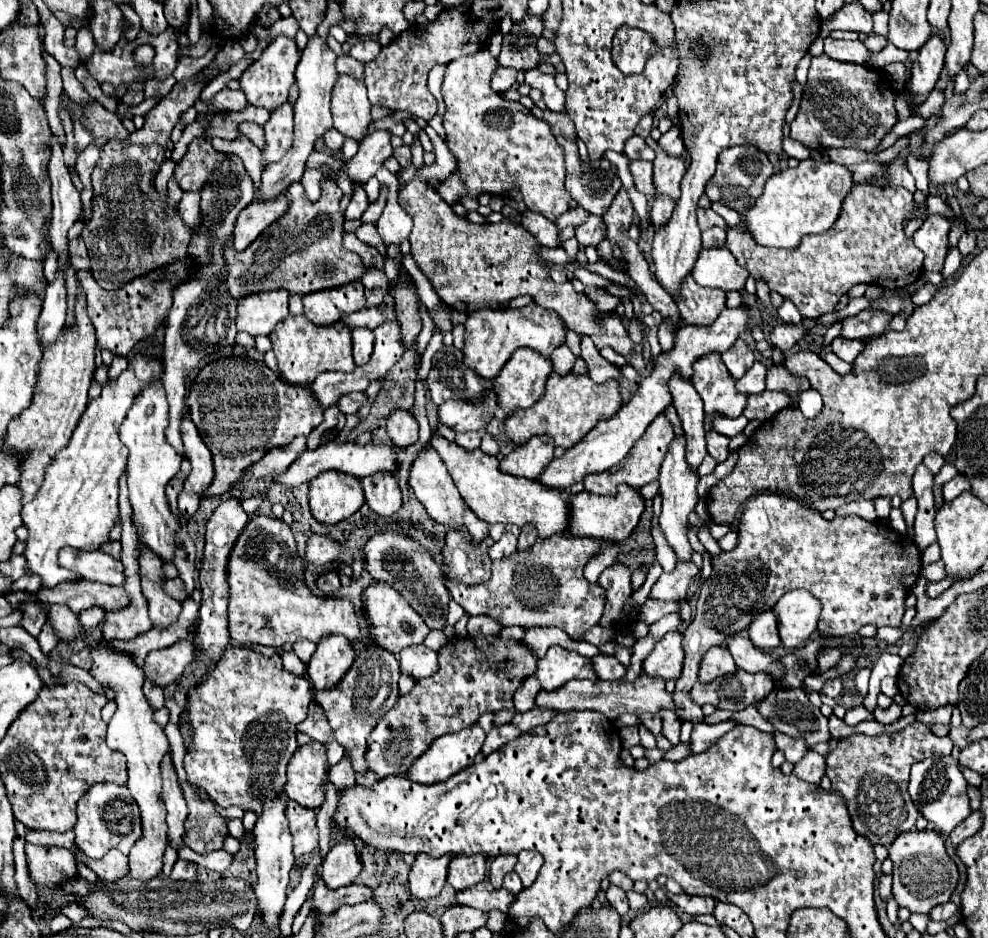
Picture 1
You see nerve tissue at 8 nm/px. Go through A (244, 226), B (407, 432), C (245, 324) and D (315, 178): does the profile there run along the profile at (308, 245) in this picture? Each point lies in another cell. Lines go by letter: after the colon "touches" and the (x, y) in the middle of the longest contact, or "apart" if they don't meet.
A: touches (265, 227)
B: apart
C: touches (265, 291)
D: touches (307, 195)

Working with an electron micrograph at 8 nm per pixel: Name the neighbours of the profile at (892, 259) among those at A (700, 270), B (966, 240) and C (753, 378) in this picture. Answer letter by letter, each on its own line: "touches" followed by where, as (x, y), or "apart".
A: touches (736, 260)
B: apart
C: apart

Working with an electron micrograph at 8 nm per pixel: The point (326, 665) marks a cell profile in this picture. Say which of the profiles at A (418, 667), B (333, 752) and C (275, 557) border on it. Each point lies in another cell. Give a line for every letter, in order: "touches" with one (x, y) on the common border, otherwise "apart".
A: apart
B: apart
C: touches (339, 634)

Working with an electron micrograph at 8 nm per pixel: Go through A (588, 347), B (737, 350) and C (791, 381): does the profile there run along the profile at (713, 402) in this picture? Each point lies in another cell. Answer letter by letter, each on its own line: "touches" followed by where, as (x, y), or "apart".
A: apart
B: touches (726, 368)
C: apart

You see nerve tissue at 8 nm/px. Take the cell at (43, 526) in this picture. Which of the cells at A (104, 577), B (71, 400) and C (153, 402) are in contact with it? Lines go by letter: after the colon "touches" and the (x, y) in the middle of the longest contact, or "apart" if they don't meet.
A: touches (75, 552)
B: touches (56, 454)
C: touches (124, 419)

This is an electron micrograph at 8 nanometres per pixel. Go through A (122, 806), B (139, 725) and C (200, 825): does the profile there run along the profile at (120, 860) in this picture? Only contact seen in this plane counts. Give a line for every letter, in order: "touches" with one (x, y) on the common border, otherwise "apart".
A: touches (104, 856)
B: touches (129, 867)
C: apart

